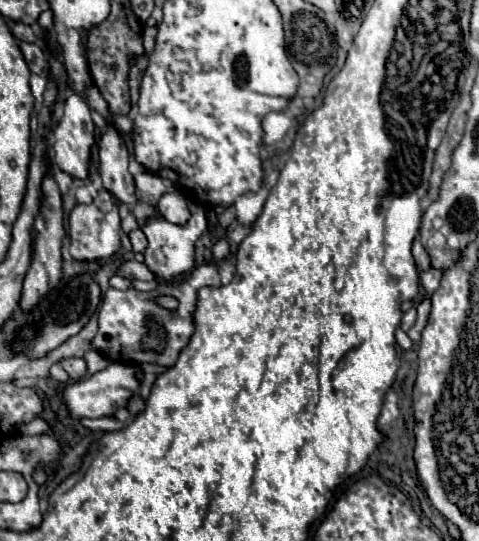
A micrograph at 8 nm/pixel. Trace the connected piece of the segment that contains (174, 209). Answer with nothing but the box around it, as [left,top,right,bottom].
[158,192,190,224]

